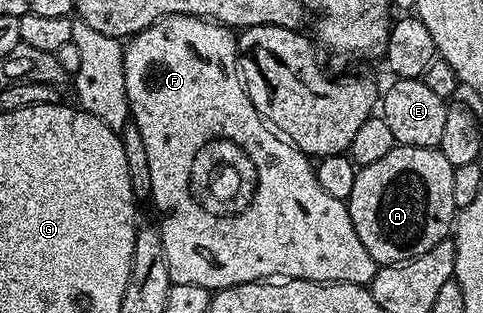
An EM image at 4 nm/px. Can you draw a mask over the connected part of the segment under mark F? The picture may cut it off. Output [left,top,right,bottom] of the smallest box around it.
[124,16,379,290]

